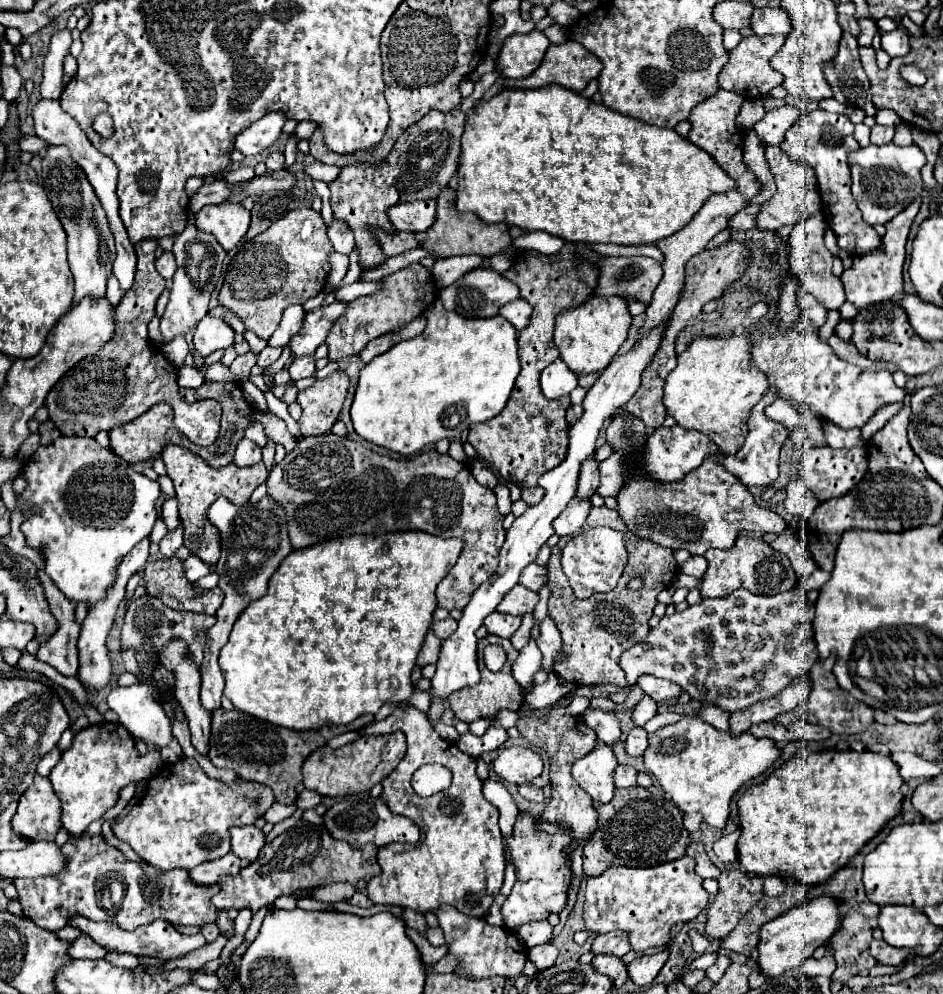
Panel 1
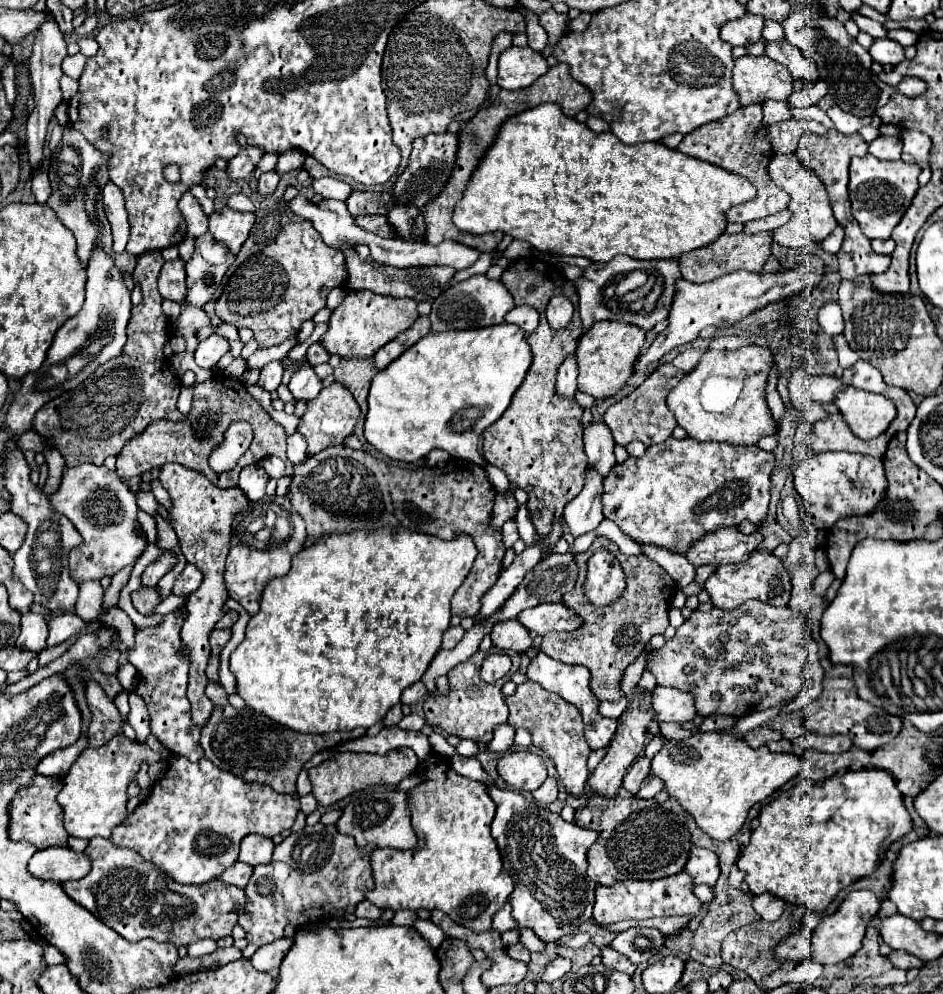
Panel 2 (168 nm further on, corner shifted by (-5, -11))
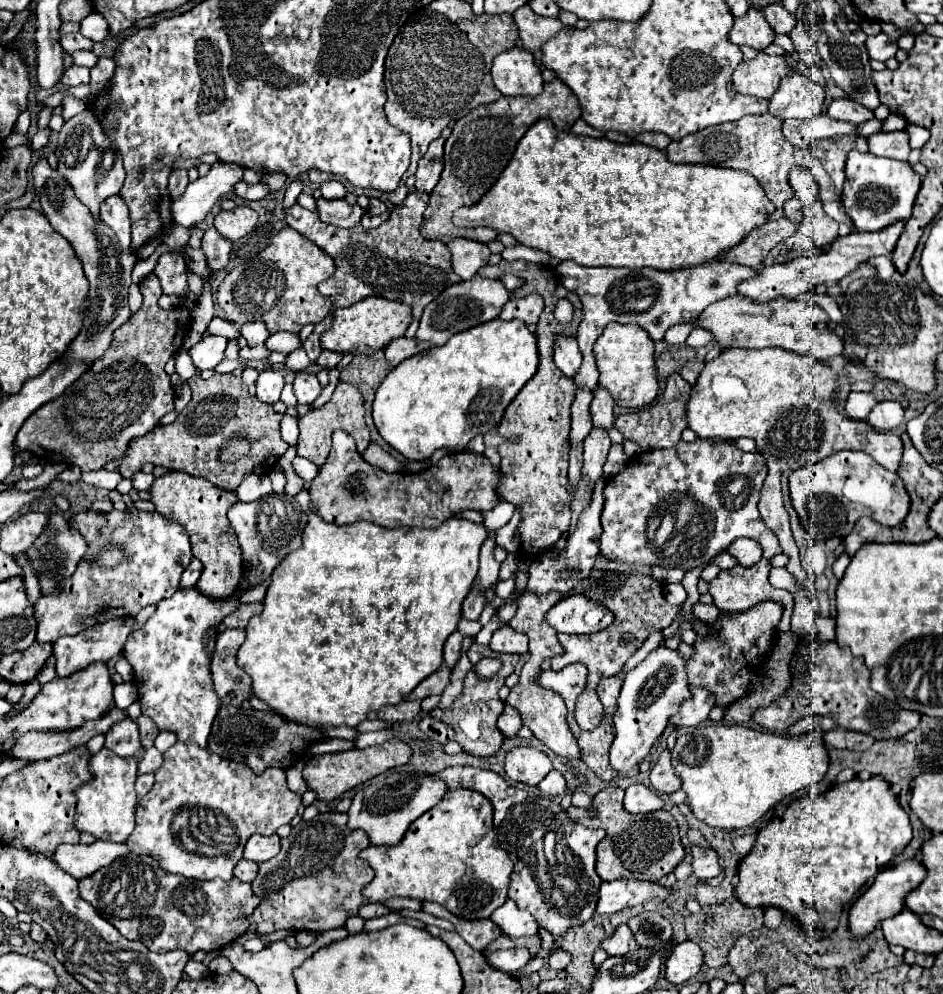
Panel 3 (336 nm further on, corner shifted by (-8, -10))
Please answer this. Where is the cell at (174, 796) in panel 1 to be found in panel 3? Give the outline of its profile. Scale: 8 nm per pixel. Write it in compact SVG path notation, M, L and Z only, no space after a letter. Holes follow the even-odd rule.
M176 742L164 754L164 764L156 772L152 790L136 806L136 828L128 836L126 846L134 854L156 858L160 868L170 874L192 880L230 880L248 838L254 832L262 836L276 834L280 826L290 824L300 804L302 796L286 786L284 770L268 768L268 772L256 776L246 764L220 758L218 754L196 748L196 744ZM184 808L210 808L214 812L218 820L214 846L200 846L200 852L192 852L180 842L172 830L172 822Z

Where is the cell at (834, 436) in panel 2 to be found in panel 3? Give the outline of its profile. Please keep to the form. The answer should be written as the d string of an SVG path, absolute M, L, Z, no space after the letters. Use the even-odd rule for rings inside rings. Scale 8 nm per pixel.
M728 348L706 362L686 402L688 428L700 438L736 440L748 436L756 440L768 464L758 510L766 526L778 536L782 552L790 558L786 568L798 582L808 574L800 564L798 546L790 532L790 518L782 504L782 472L814 464L838 450L864 450L878 464L894 472L902 456L902 440L898 434L878 432L868 422L846 418L836 410L832 398L838 386L836 382L838 374L834 370L808 356L798 356L780 348Z

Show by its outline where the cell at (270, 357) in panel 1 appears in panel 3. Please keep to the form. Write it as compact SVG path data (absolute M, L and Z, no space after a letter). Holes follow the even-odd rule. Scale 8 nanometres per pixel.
M270 370L262 372L256 380L256 398L274 404L280 398L282 388L284 388L282 372L270 372Z

